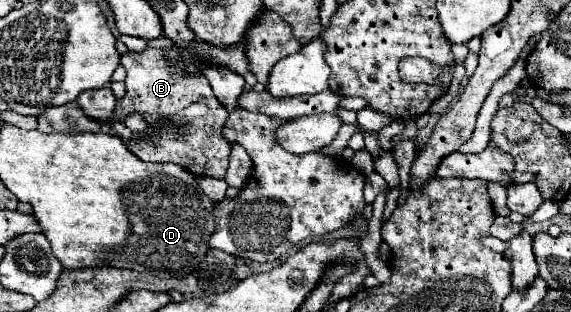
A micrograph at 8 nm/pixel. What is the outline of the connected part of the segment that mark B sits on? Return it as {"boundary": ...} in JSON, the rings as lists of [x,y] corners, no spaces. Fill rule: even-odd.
{"boundary":[[[178,47],[126,53],[120,57],[120,65],[126,69],[126,95],[116,103],[114,121],[124,123],[130,113],[138,113],[148,123],[148,131],[130,137],[126,147],[142,161],[176,163],[196,177],[224,179],[230,143],[222,137],[220,129],[228,119],[228,111],[212,95],[206,77],[186,71]]]}

